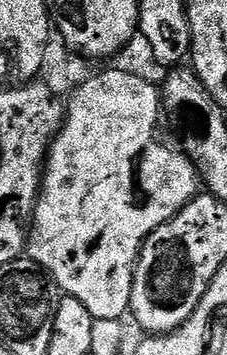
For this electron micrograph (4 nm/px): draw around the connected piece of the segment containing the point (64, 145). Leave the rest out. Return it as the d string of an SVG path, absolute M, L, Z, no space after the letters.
M111 68L108 72L97 71L91 74L87 81L79 88L71 92L65 104L66 116L63 117L61 129L56 133L50 148L47 150L45 167L42 169L42 187L39 190L38 200L29 219L29 231L26 233L26 259L37 262L44 272L51 277L56 289L63 296L77 298L77 302L83 303L85 310L94 320L111 319L122 321L123 315L128 315L131 307L131 295L133 294L133 274L135 263L139 261L139 251L144 242L165 222L169 222L190 200L195 199L201 192L201 177L195 163L182 151L170 148L163 144L159 137L159 116L161 120L161 92L155 88L143 76L135 72L126 72L123 68Z

